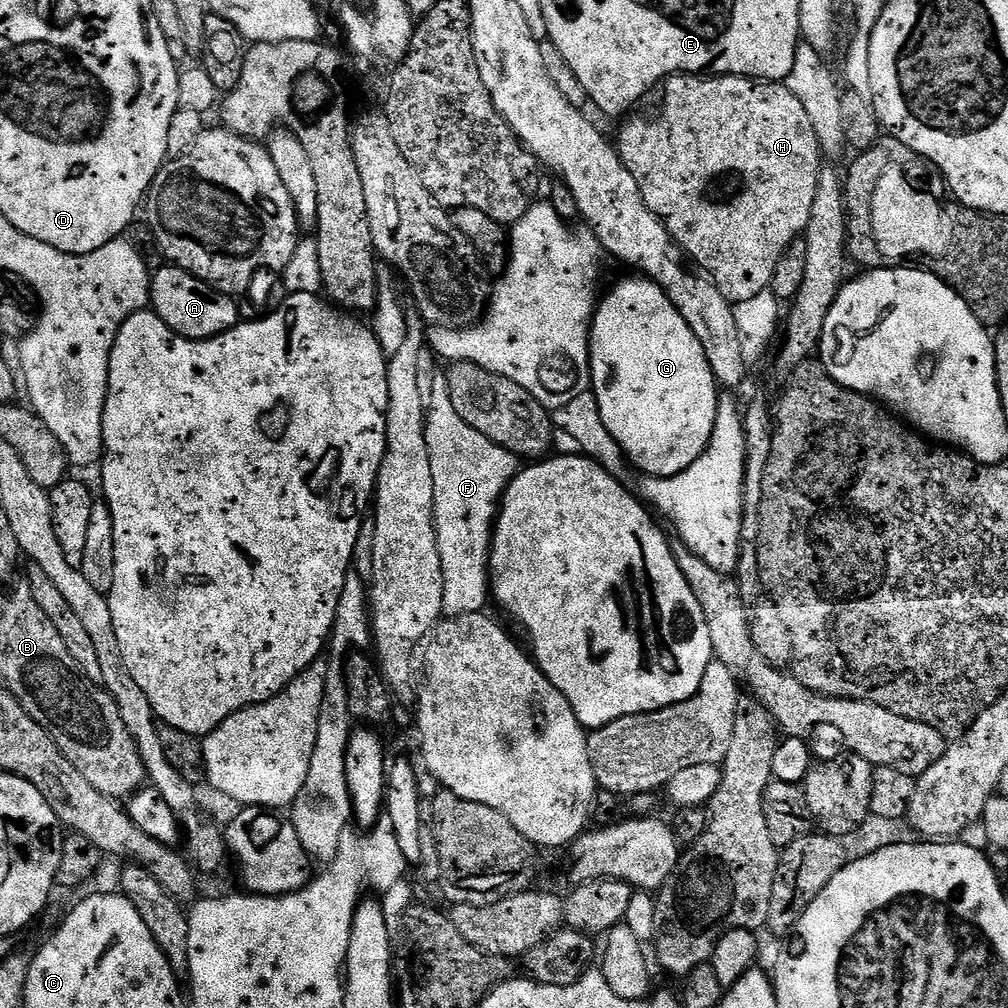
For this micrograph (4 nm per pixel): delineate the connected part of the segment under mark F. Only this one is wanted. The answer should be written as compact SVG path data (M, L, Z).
M447 375L434 378L434 394L426 401L426 446L430 454L430 475L434 478L434 514L432 521L436 527L438 542L438 558L442 562L442 594L443 613L449 617L460 617L483 611L490 600L490 573L488 557L492 551L492 529L498 515L501 500L508 483L516 477L522 464L510 450L490 442L474 426L470 426L462 418L458 418L458 410L454 410L454 402L450 398Z

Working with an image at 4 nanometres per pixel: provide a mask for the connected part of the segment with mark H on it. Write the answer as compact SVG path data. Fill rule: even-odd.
M681 74L667 77L662 85L663 92L664 101L661 102L656 116L633 115L621 123L625 124L620 128L620 144L618 140L620 160L626 166L626 170L630 170L634 182L638 182L638 190L646 206L650 206L652 213L664 223L666 230L685 257L693 265L701 264L705 268L703 271L707 279L711 280L721 294L732 301L733 305L741 304L746 302L746 298L754 298L754 294L769 291L774 270L780 259L784 257L784 251L794 241L803 237L806 226L810 222L810 209L814 206L814 194L818 190L818 178L822 167L822 153L818 138L814 134L814 126L810 126L806 106L802 106L802 102L798 102L796 95L780 82L752 80L748 76Z

